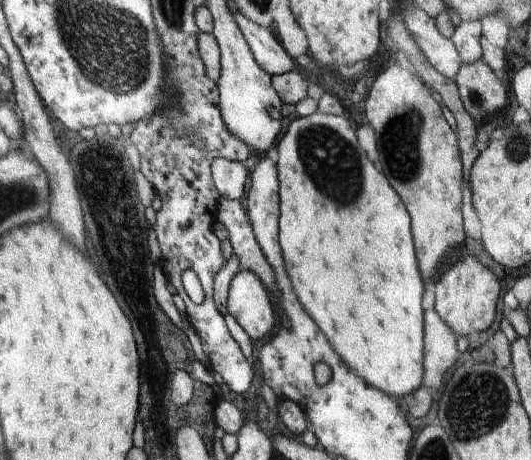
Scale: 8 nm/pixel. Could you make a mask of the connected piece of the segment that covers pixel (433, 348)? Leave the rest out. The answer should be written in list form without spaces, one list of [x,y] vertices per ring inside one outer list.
[[[426,283],[424,299],[424,371],[422,371],[422,387],[434,393],[442,383],[444,371],[454,365],[458,359],[456,337],[454,333],[440,321],[434,311],[434,283]]]

